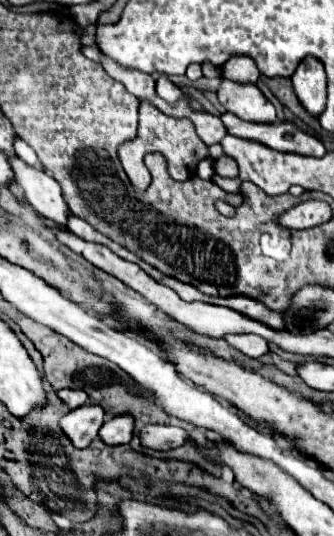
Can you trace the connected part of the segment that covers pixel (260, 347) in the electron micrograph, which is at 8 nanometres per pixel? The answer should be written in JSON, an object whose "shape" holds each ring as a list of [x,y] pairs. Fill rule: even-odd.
{"shape":[[[229,334],[229,336],[225,336],[225,340],[229,342],[229,346],[233,346],[235,350],[243,352],[249,358],[261,358],[269,352],[267,340],[263,340],[261,336],[255,336],[255,334]]]}

